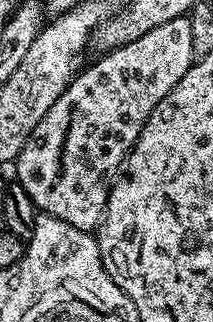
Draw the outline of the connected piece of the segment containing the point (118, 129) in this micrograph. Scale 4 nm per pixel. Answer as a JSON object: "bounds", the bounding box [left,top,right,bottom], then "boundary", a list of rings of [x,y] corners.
{"bounds":[16,16,194,233],"boundary":[[[186,16],[172,18],[172,22],[163,22],[148,30],[144,38],[136,38],[136,42],[128,42],[128,46],[120,46],[99,55],[97,59],[95,64],[87,63],[64,90],[64,94],[52,102],[52,110],[40,118],[36,130],[32,130],[28,142],[24,142],[24,150],[20,150],[16,161],[16,182],[24,186],[35,209],[88,233],[93,233],[101,225],[110,197],[112,177],[125,165],[152,110],[156,110],[158,103],[170,93],[176,82],[180,82],[180,78],[184,78],[194,63],[192,26]]]}

